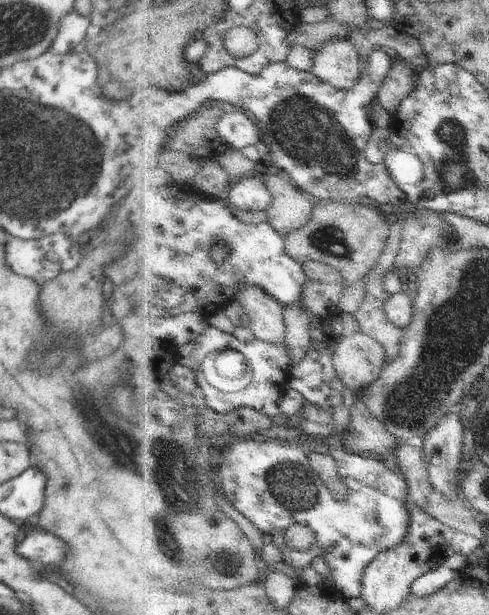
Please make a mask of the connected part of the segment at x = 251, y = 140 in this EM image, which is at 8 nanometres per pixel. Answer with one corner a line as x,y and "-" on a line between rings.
249,113
226,114
218,124
220,140
222,145
238,150
246,145
258,145
263,139
261,127
252,121

